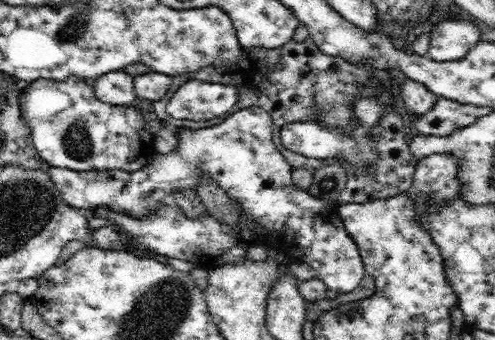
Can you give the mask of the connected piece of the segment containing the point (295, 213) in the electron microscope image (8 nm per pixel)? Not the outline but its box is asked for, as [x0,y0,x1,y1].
[46,106,367,293]

